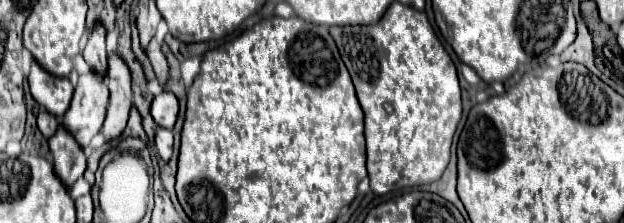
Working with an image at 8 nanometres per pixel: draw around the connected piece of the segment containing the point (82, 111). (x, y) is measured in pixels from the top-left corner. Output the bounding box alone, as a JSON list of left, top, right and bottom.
[62,72,108,148]

